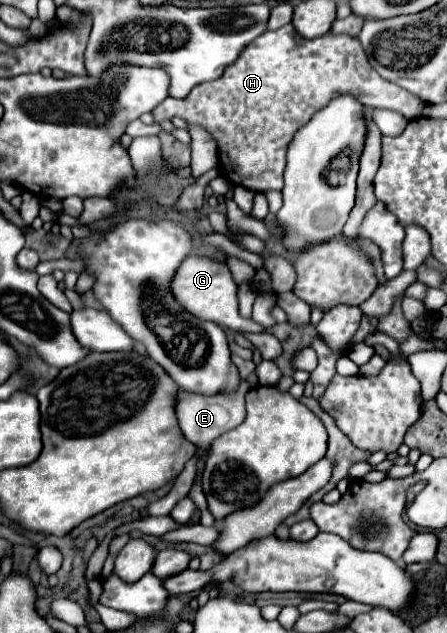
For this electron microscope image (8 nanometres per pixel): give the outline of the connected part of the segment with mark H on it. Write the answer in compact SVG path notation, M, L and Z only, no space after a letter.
M284 25L282 29L268 31L262 37L258 37L254 43L246 47L246 51L238 57L236 63L232 63L224 75L210 83L200 83L192 89L192 93L186 99L164 99L152 113L156 117L156 123L172 117L182 117L188 123L198 123L206 127L214 139L218 141L220 151L220 171L222 177L226 177L234 185L242 185L246 189L264 193L270 189L282 189L284 187L284 169L286 169L286 149L292 141L294 133L310 121L310 117L320 111L324 105L328 105L334 97L352 93L368 107L382 107L402 113L406 119L422 117L424 103L416 95L408 93L406 89L382 79L372 65L368 63L368 57L358 41L358 37L350 37L346 33L334 35L326 33L318 39L304 39L298 37L296 29L292 25Z

